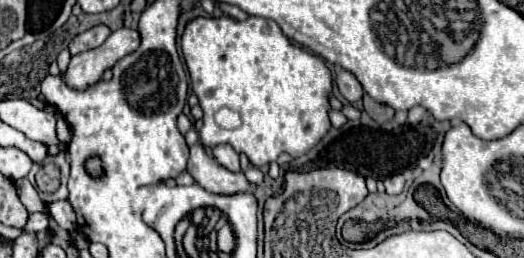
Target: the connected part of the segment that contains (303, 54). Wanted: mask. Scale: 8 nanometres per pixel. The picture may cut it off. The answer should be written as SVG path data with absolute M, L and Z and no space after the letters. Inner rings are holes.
M229 16L195 18L187 24L183 32L181 50L189 68L193 92L197 94L203 108L203 128L199 130L199 138L205 148L213 148L217 144L231 144L239 154L245 154L253 166L261 168L269 162L275 162L283 152L291 154L293 158L303 156L331 128L327 116L327 96L331 92L329 68L317 54L293 44L273 20L255 16L245 22L233 20ZM223 106L241 112L243 124L237 130L225 130L215 124L213 114Z

